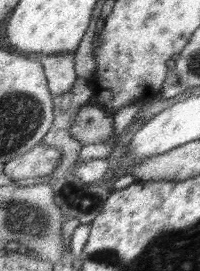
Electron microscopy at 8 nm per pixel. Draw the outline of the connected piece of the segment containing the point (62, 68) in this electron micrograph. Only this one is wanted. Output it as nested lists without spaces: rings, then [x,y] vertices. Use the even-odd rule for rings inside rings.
[[[74,52],[60,54],[30,53],[22,54],[26,58],[38,59],[44,67],[44,75],[47,78],[50,91],[53,92],[54,100],[68,92],[76,82],[77,76],[74,71]]]

